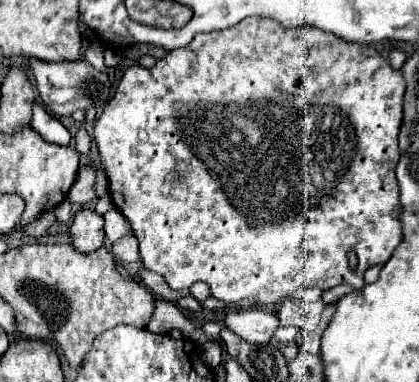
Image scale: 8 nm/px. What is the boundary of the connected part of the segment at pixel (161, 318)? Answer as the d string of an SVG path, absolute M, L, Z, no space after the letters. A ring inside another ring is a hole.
M154 300L154 312L152 318L148 322L148 330L154 334L168 334L174 328L182 328L182 326L196 326L190 318L186 318L182 314L182 310L166 300Z

